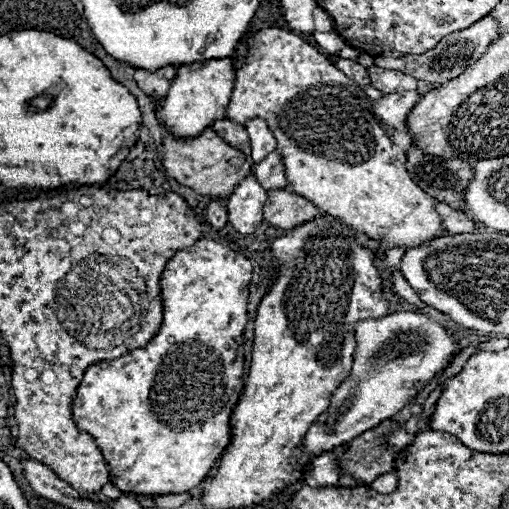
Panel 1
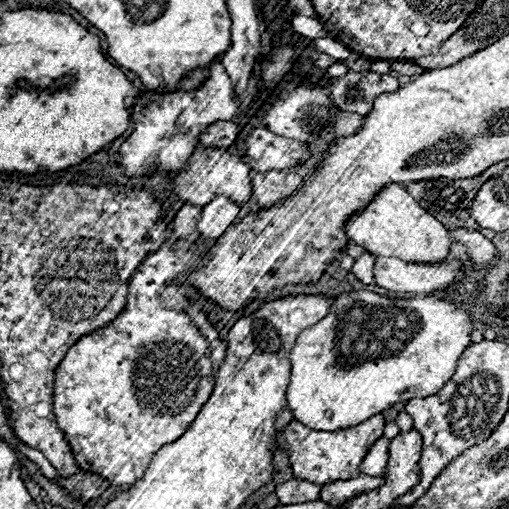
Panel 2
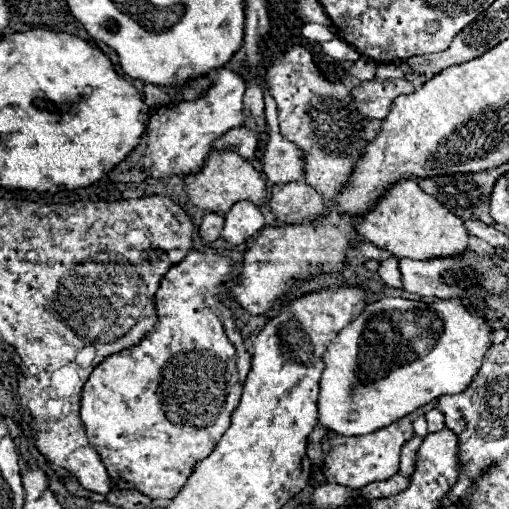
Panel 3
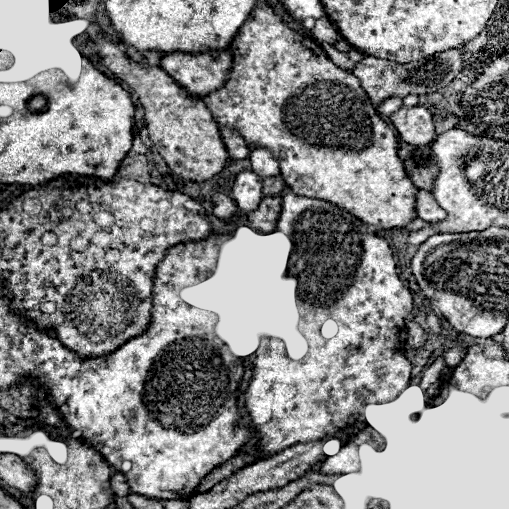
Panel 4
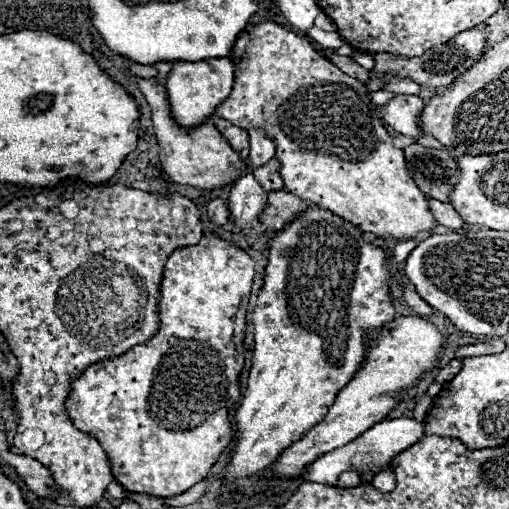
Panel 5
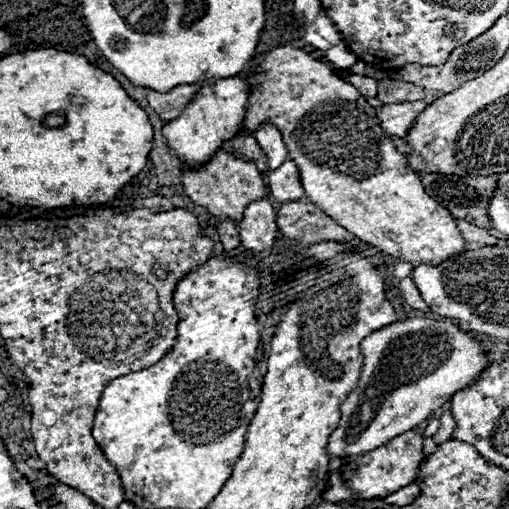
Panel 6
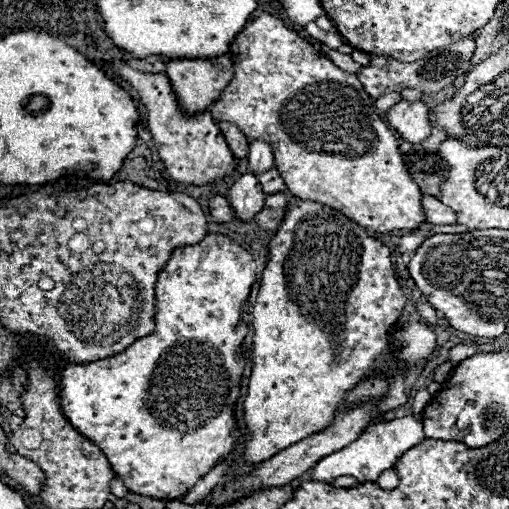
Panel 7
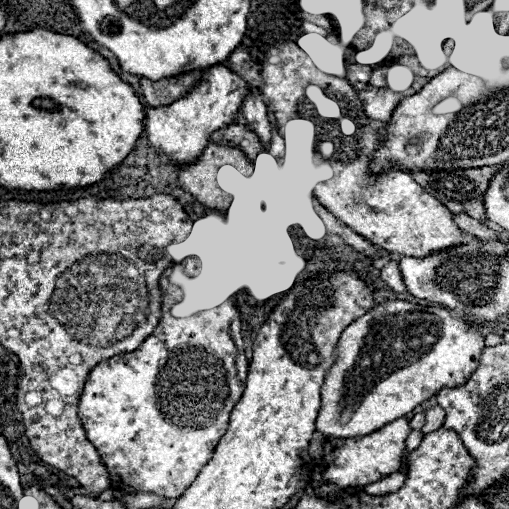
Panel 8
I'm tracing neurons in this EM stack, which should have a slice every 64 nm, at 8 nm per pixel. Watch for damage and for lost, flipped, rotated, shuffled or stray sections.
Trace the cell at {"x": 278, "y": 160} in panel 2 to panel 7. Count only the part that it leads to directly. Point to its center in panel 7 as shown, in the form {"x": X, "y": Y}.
{"x": 271, "y": 182}

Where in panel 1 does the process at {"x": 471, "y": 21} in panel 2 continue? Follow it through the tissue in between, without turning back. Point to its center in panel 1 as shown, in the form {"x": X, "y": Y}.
{"x": 455, "y": 53}

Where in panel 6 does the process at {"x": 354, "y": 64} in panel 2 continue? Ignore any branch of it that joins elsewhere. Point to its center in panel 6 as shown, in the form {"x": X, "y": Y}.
{"x": 368, "y": 87}

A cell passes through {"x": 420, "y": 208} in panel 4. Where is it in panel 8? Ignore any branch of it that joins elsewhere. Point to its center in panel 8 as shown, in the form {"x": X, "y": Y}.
{"x": 469, "y": 225}

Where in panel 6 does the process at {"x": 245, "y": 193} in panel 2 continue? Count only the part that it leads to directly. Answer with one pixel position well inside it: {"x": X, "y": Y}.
{"x": 225, "y": 186}

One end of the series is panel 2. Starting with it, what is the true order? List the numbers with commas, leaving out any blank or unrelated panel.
2, 3, 8, 6, 1, 5, 7, 4

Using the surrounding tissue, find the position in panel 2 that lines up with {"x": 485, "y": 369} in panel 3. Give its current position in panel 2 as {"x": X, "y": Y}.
{"x": 456, "y": 371}

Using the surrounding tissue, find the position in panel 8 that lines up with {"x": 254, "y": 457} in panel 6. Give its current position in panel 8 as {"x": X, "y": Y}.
{"x": 238, "y": 442}

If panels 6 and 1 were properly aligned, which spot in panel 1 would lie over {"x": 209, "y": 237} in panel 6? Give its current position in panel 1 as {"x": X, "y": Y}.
{"x": 196, "y": 222}

